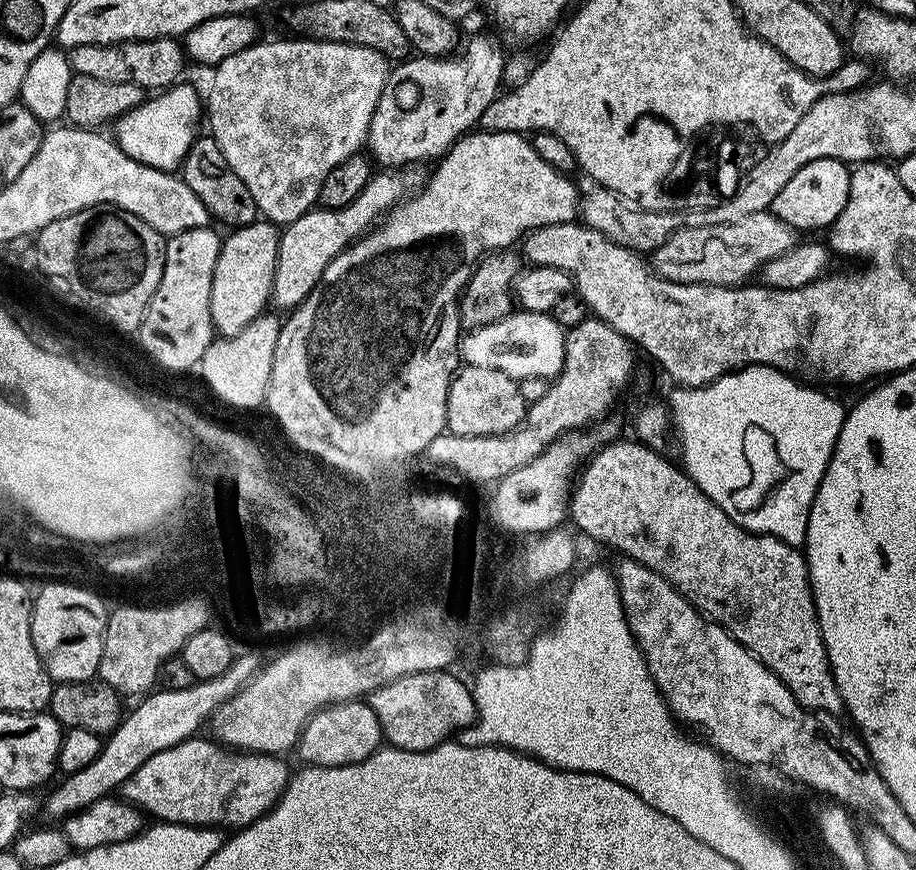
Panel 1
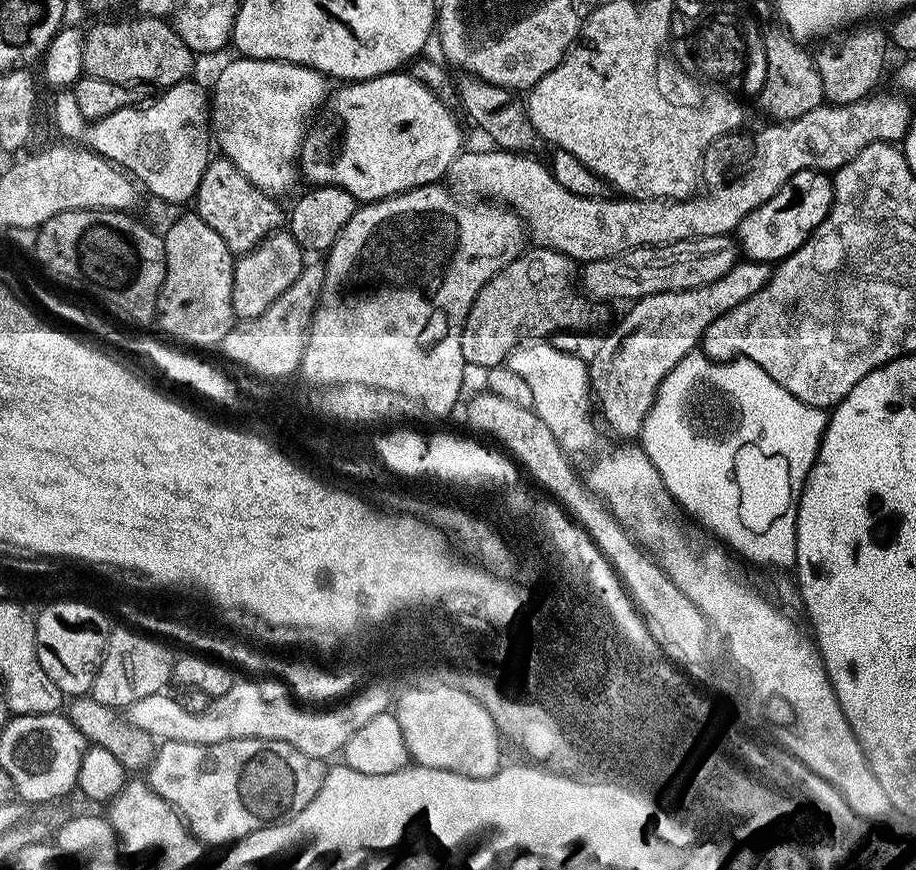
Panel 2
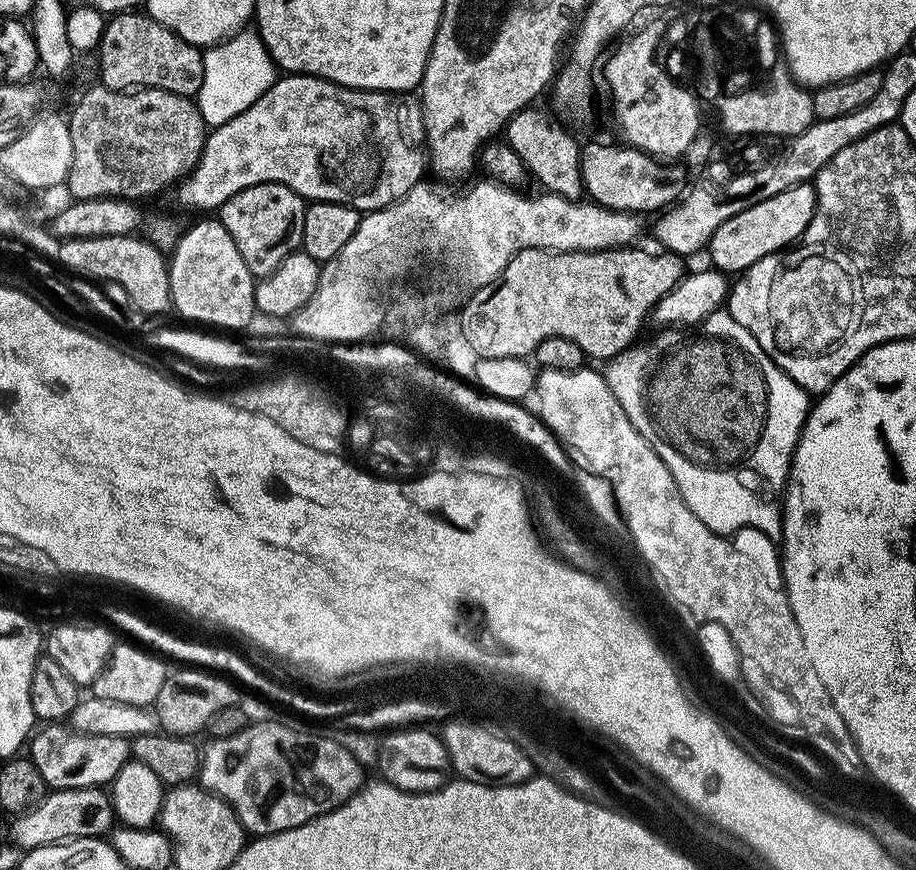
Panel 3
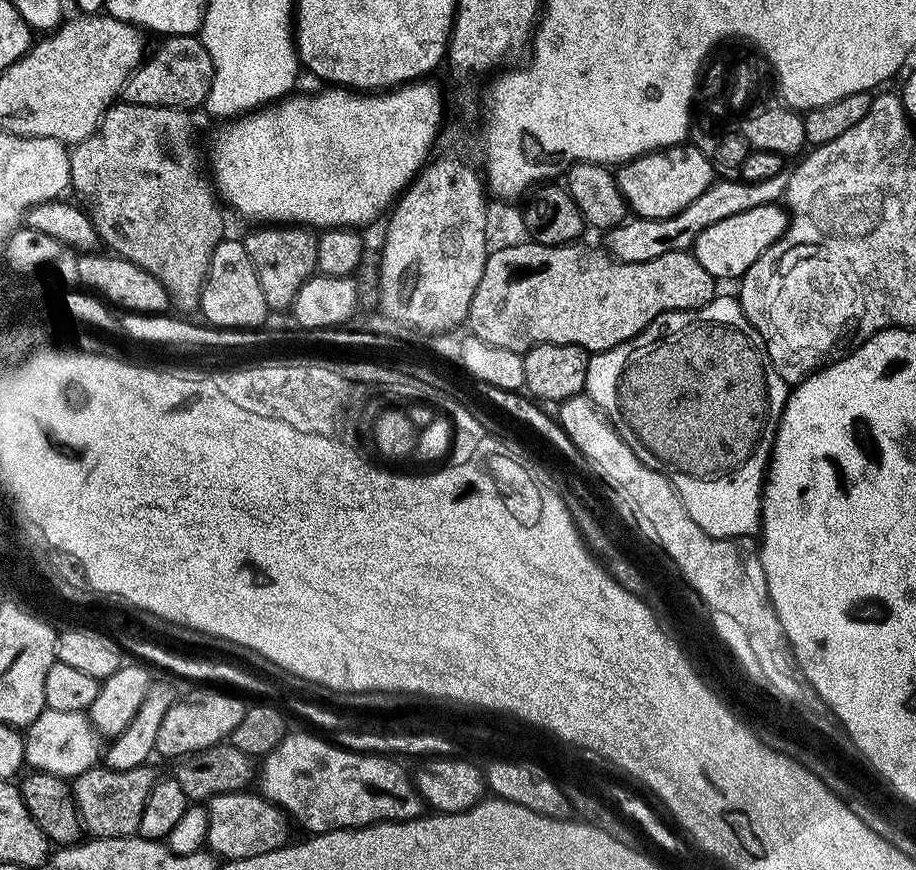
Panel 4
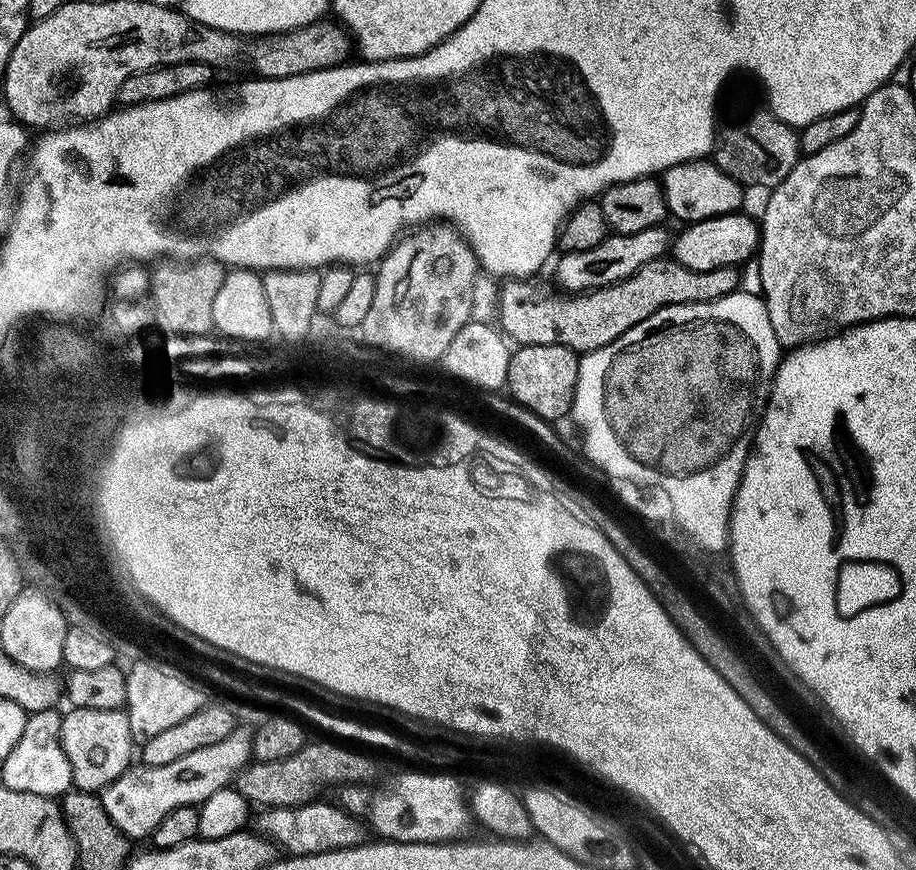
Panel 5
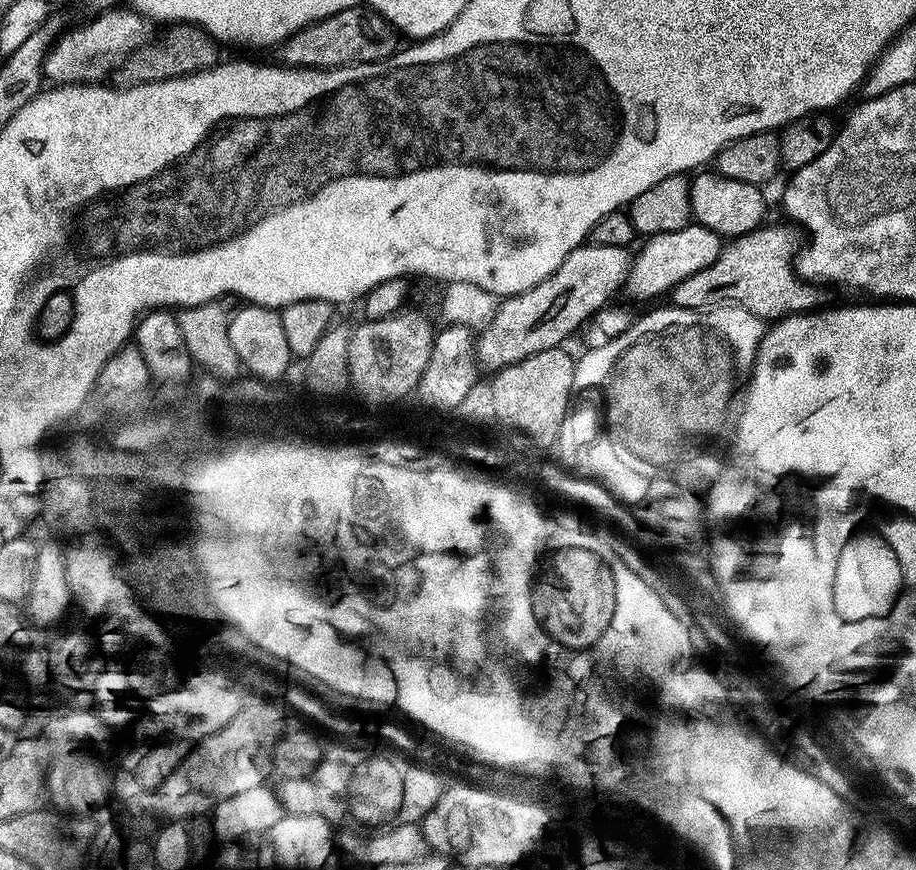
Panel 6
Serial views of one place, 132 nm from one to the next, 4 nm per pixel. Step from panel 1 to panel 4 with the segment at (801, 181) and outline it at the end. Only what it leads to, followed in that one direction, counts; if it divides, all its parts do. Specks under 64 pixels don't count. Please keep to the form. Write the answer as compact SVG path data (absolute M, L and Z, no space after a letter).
M775 203L766 206L754 206L754 210L742 210L742 214L722 218L722 222L714 222L714 226L706 226L698 234L694 245L694 255L701 263L702 268L708 270L717 281L739 281L740 277L746 274L746 270L750 270L750 266L754 266L754 262L758 262L758 258L762 258L762 254L766 250L770 250L770 246L774 246L774 242L782 239L788 228L788 217L789 213L779 203Z

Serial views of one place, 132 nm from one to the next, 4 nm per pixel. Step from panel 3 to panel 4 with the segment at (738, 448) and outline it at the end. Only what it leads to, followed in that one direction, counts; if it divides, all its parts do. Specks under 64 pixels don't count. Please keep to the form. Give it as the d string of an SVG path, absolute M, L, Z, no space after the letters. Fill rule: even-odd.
M720 294L713 297L709 304L700 309L662 313L632 340L624 341L616 348L606 349L605 352L595 353L591 357L589 368L586 370L585 389L587 395L596 402L602 398L602 402L608 406L618 398L616 396L618 388L624 396L624 402L620 402L624 408L622 408L622 412L614 412L614 414L606 416L607 423L616 427L616 433L629 444L641 462L653 468L654 471L661 472L667 480L675 482L676 492L679 493L680 501L686 506L690 518L694 518L694 522L698 522L698 526L702 526L702 530L706 530L706 534L717 536L723 540L736 540L741 538L740 536L755 537L760 530L760 495L764 492L764 478L768 471L768 459L772 456L772 447L776 441L780 415L784 413L784 407L788 401L790 384L778 374L778 370L774 370L773 353L766 350L766 342L762 338L762 334L758 334L756 327L746 318L739 299ZM624 356L628 358L628 372L622 374L622 366L626 362ZM678 452L708 452L708 474L694 474L694 472L688 472L686 468L682 468L680 458L676 458Z

